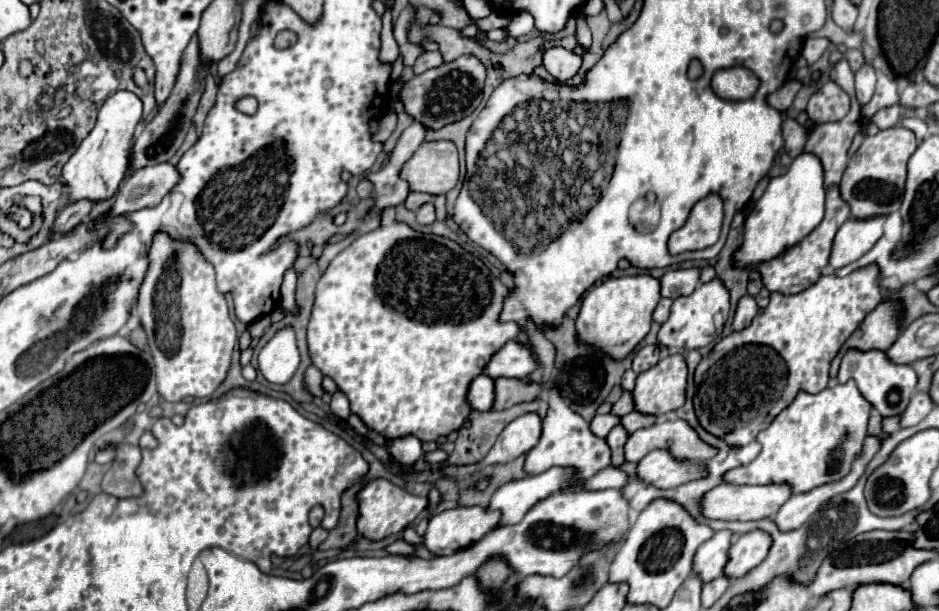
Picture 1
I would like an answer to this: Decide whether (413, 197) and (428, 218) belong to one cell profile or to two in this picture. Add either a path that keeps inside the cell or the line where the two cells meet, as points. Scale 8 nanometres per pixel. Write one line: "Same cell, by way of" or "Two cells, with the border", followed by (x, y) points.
Two cells, with the border (415, 213), (420, 209), (420, 206), (423, 206), (428, 202), (433, 202)

